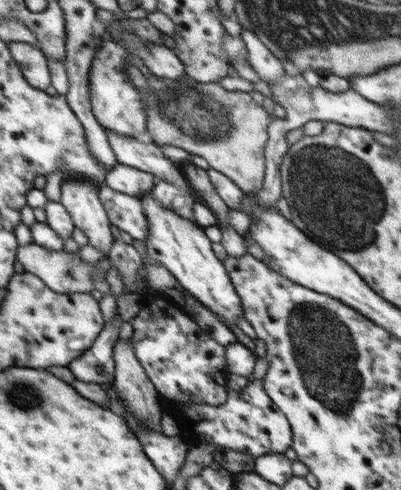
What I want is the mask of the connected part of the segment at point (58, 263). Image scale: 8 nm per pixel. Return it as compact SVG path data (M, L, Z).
M30 242L26 245L17 244L16 258L26 272L32 273L43 280L55 292L63 294L89 293L94 289L92 273L96 272L98 262L88 264L81 260L77 253L62 250L46 249L41 245Z

